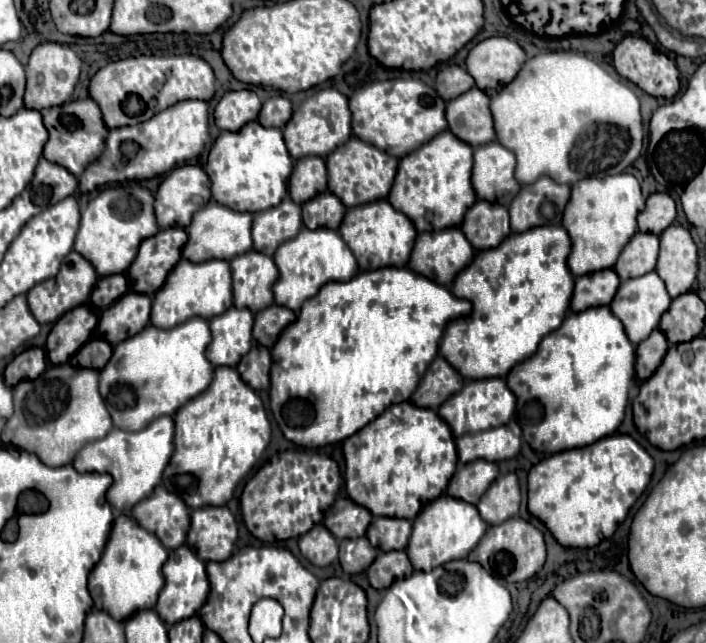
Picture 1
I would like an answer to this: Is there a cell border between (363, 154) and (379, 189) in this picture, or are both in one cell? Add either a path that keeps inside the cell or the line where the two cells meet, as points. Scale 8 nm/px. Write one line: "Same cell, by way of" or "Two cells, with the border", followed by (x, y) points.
Same cell, by way of (363, 172), (380, 185)

